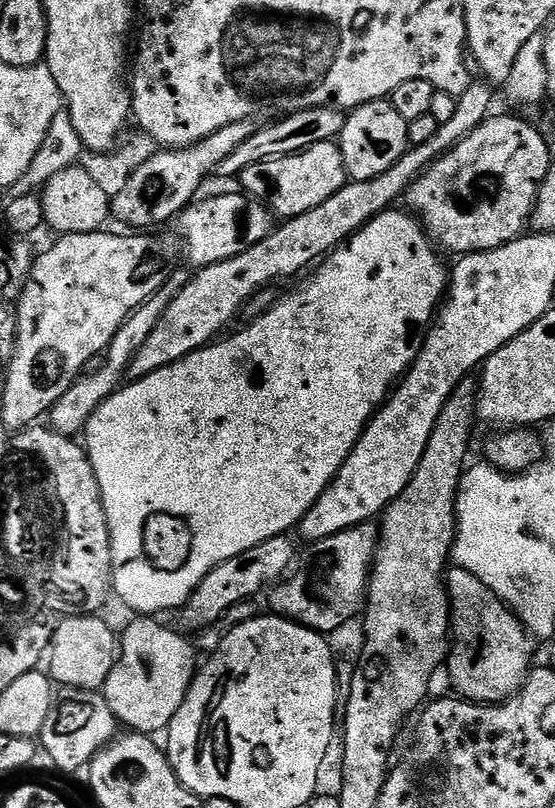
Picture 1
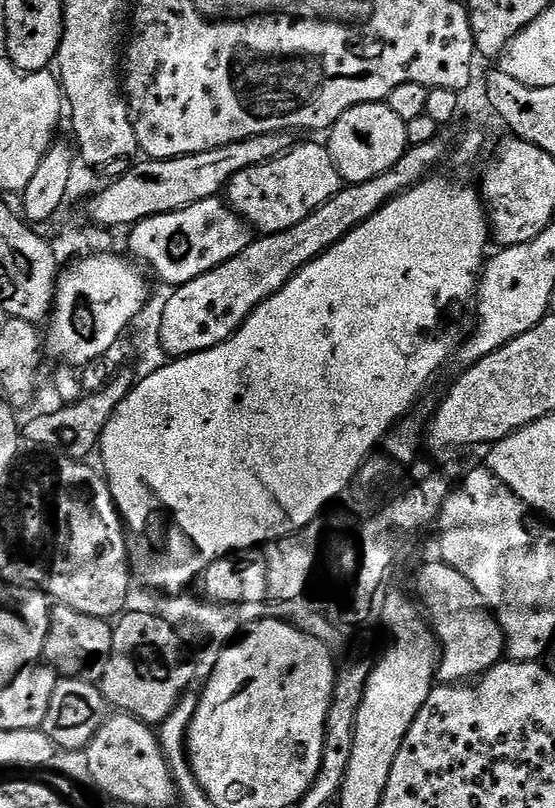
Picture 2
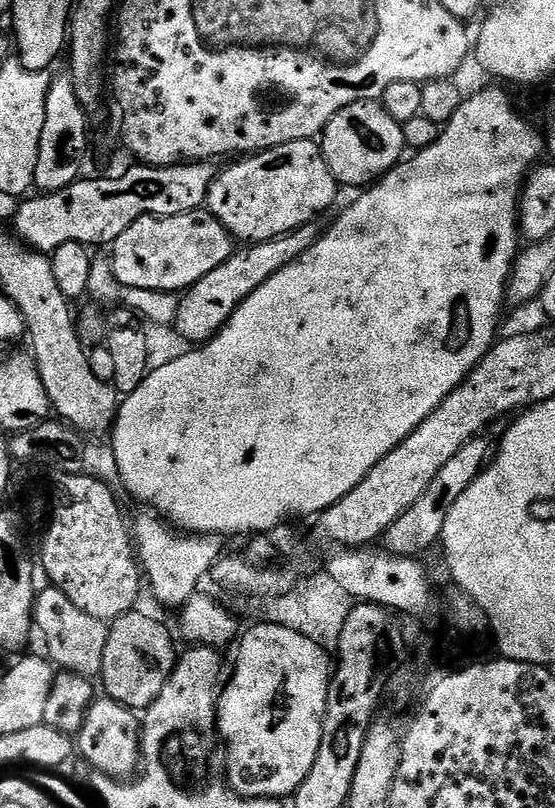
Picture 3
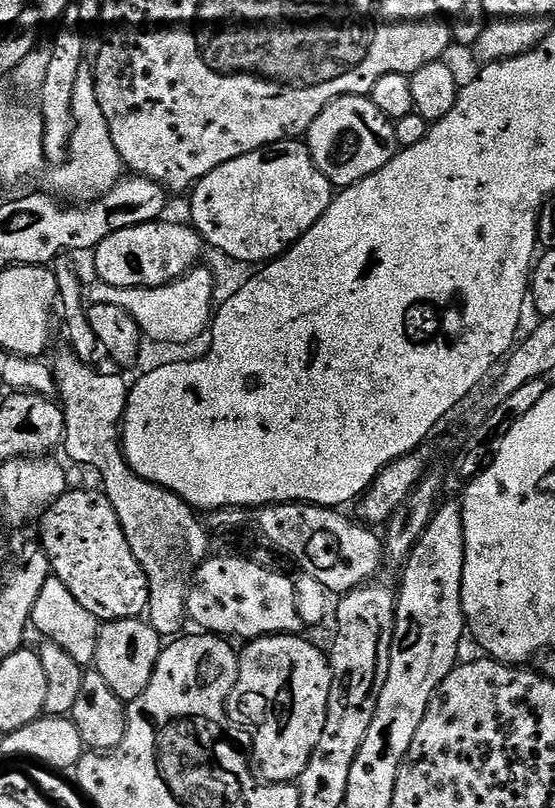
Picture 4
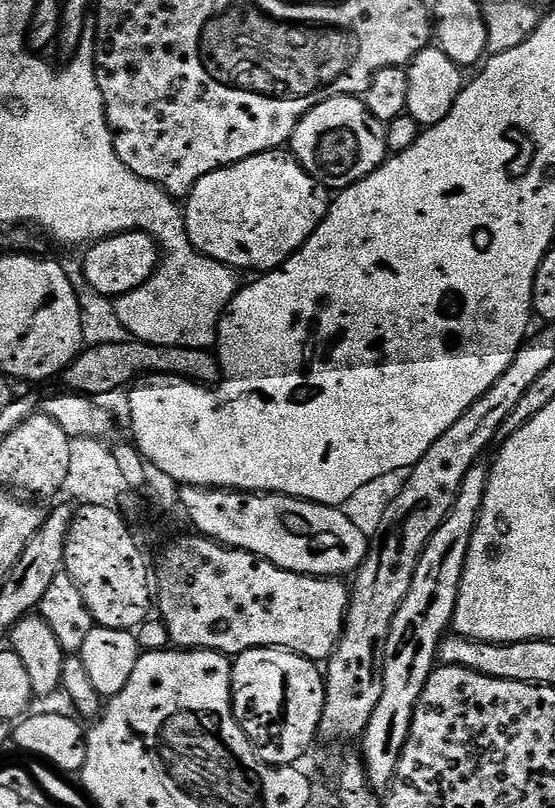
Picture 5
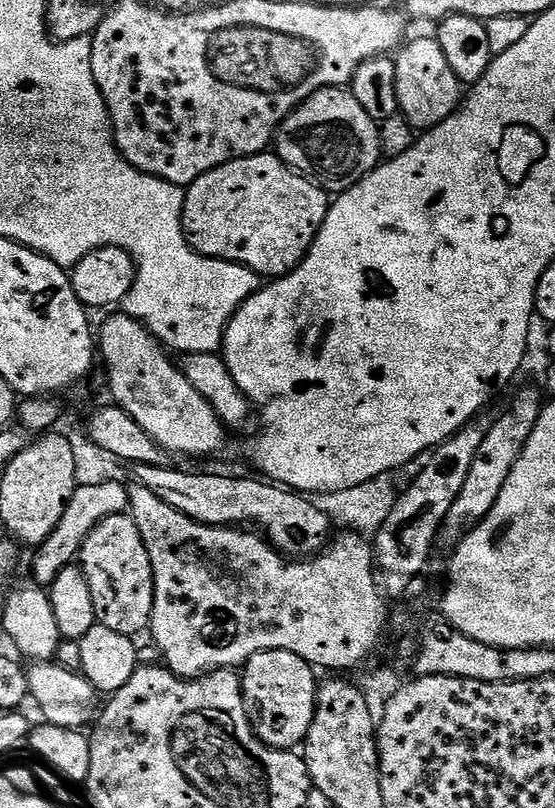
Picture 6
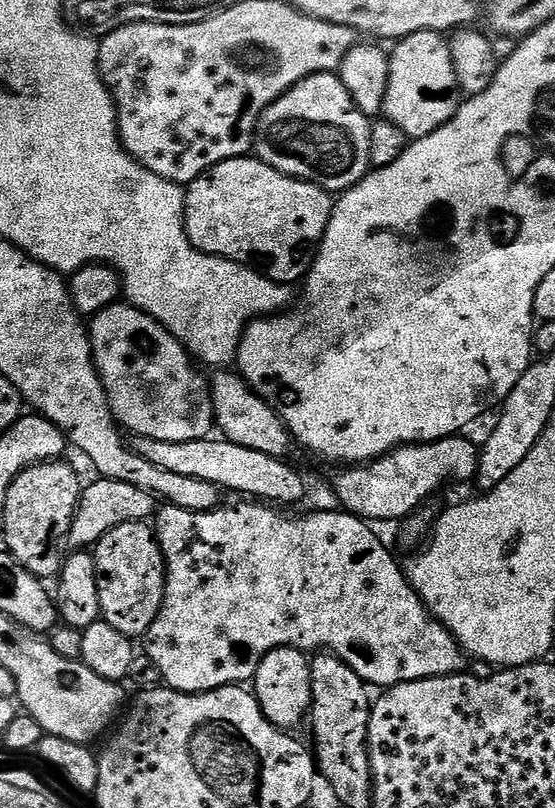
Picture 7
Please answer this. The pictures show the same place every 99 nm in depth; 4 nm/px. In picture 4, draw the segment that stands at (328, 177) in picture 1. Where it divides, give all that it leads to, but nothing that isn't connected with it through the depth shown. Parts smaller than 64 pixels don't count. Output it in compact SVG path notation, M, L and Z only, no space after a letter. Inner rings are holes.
M299 139L283 140L250 154L242 154L242 158L234 158L210 170L210 174L196 181L190 192L190 224L209 249L217 248L222 255L229 256L240 264L263 266L283 256L297 240L303 238L306 230L310 230L310 226L314 226L314 222L318 222L318 218L326 214L332 204L333 195L334 186L326 178L326 174L318 170L307 143Z

